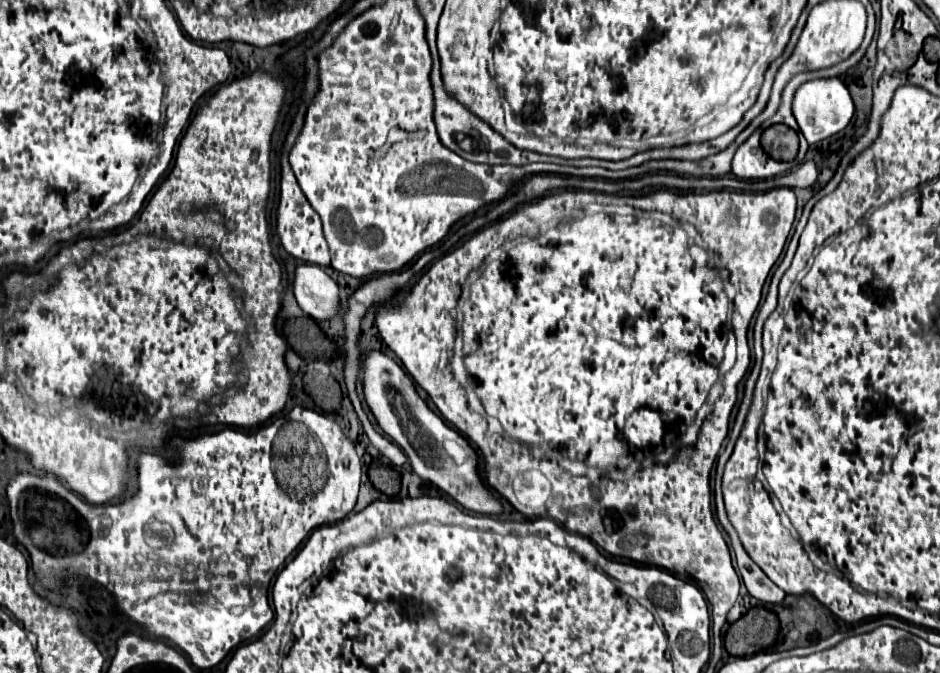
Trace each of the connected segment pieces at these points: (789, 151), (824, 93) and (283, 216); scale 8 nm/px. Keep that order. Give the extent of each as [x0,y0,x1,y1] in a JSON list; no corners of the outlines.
[[760,124,798,160],[792,78,854,144],[276,114,330,266]]

